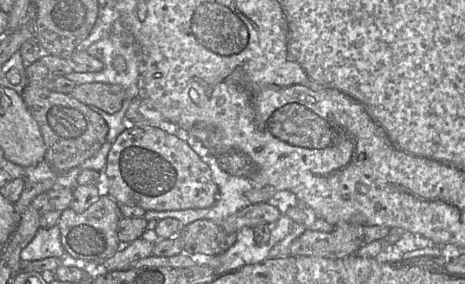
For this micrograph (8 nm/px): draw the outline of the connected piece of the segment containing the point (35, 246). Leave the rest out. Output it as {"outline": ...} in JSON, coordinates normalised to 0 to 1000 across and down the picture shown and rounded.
{"outline":[[[127,792],[84,803],[71,845],[45,884],[47,919],[90,915],[105,905],[135,908],[142,894],[133,856]]]}

